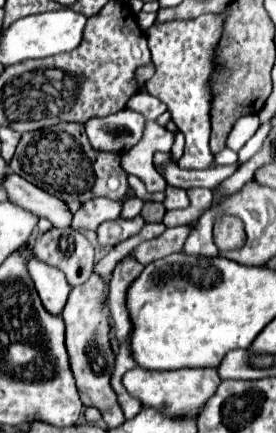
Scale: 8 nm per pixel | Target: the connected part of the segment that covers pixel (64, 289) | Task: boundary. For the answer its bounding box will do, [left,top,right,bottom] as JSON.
[28,252,70,314]

